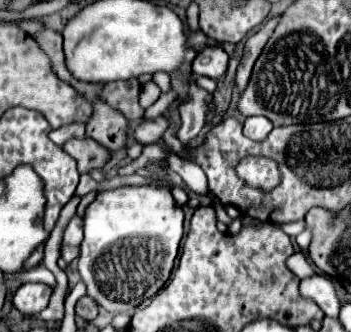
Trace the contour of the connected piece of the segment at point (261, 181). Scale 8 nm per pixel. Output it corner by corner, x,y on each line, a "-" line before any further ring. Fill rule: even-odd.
247,156
241,158
235,166
237,176
253,188
259,188
263,192
271,192
281,182
281,172
277,168
277,162
273,162
267,156

